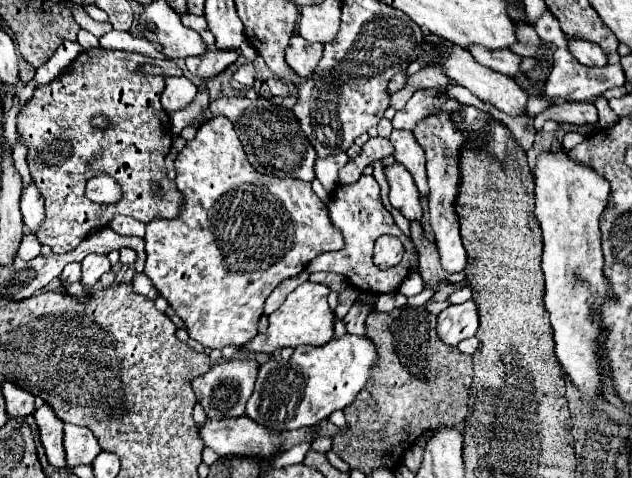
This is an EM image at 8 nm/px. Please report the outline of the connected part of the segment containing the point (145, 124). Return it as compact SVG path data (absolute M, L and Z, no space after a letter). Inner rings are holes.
M94 48L82 52L64 72L60 72L52 82L38 84L32 92L32 98L22 104L20 114L16 118L16 128L20 140L28 148L28 166L34 184L38 184L38 192L44 198L46 220L38 232L40 244L46 244L54 250L54 254L64 254L74 250L82 240L86 240L98 228L110 224L116 214L126 214L144 224L152 218L178 218L184 196L176 188L174 180L166 176L164 156L172 146L172 132L170 132L170 116L162 112L158 104L166 76L182 76L182 70L172 60L154 60L144 54L136 52L122 52L122 50L104 50ZM138 64L156 64L162 66L162 76L142 76L138 72ZM96 116L108 120L106 128L98 128L92 124ZM98 174L108 174L118 182L122 188L122 198L116 204L96 204L86 198L86 182ZM158 182L164 190L164 196L158 200L150 194L150 184Z

